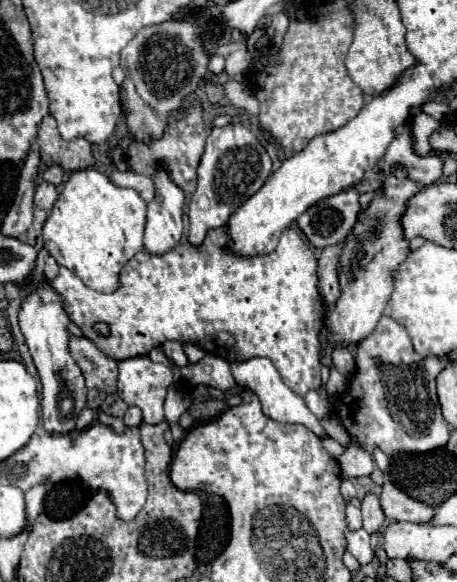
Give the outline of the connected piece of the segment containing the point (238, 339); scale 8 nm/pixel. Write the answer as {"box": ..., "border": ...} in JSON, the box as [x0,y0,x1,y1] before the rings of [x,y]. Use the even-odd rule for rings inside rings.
{"box":[52,227,324,397],"border":[[[228,227],[210,229],[200,245],[182,243],[174,249],[152,255],[140,251],[122,271],[120,289],[114,293],[98,293],[88,289],[72,271],[60,267],[60,275],[52,281],[52,287],[60,295],[66,313],[82,329],[84,337],[90,339],[102,353],[114,361],[124,361],[130,357],[148,355],[154,347],[160,347],[164,341],[194,343],[206,353],[224,357],[226,361],[246,361],[252,357],[268,357],[284,383],[300,397],[308,391],[321,386],[320,341],[318,335],[324,327],[324,299],[318,293],[318,275],[316,275],[316,255],[302,241],[302,237],[286,229],[280,237],[278,247],[268,255],[242,257],[228,249],[230,235]],[[104,321],[110,325],[110,335],[102,337],[94,331],[94,323]]]}

